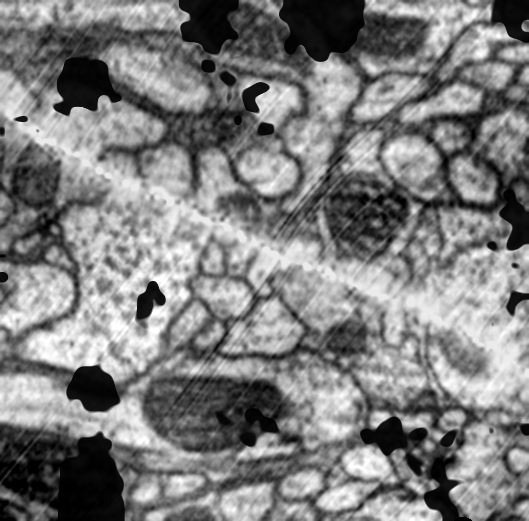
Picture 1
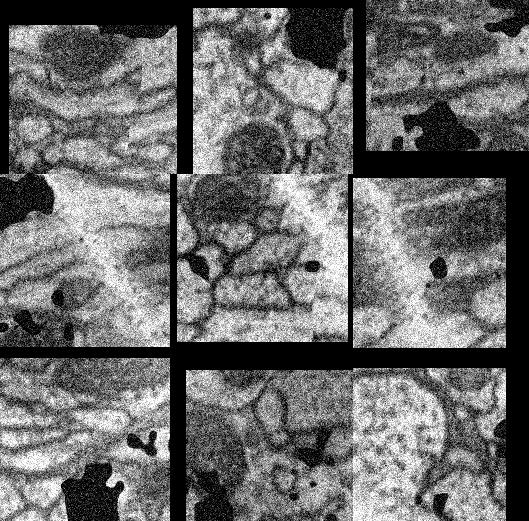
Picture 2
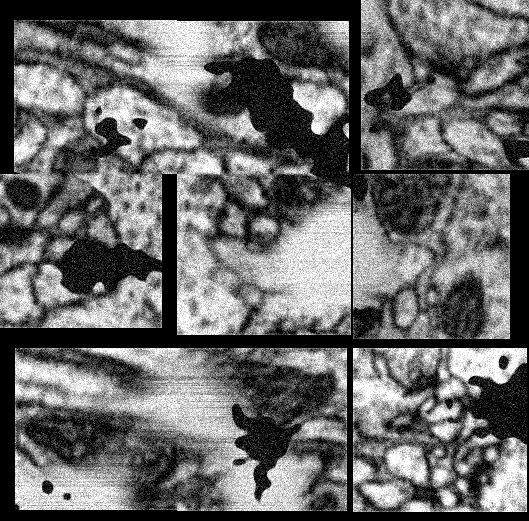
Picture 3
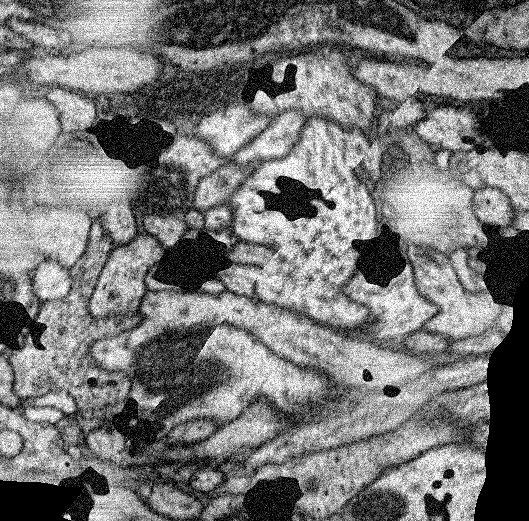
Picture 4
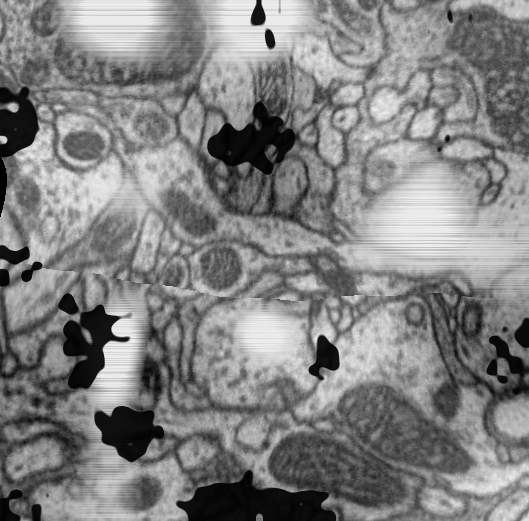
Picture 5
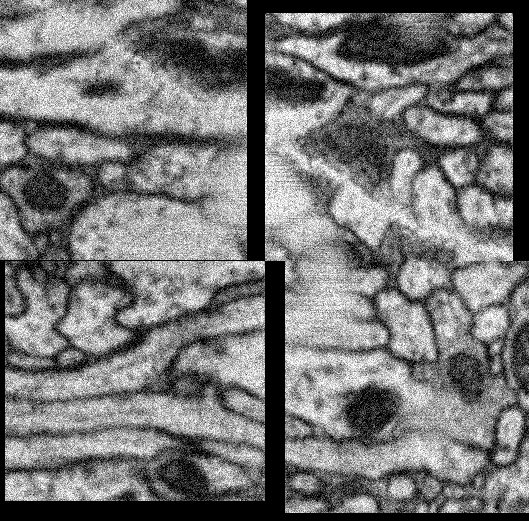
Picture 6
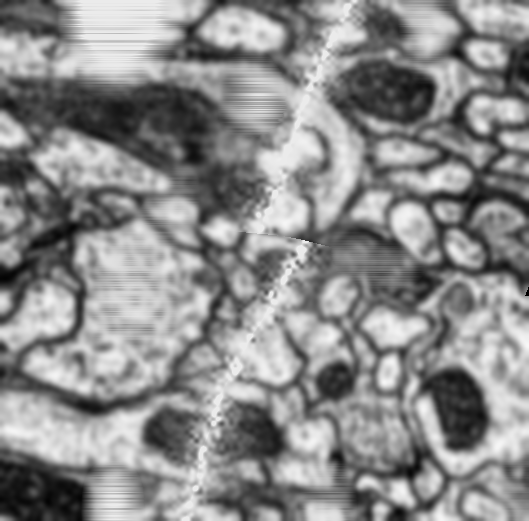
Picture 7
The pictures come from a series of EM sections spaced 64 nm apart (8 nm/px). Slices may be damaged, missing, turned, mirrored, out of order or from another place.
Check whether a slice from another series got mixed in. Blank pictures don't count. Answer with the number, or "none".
5

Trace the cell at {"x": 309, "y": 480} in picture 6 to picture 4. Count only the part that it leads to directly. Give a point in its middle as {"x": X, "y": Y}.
{"x": 205, "y": 480}

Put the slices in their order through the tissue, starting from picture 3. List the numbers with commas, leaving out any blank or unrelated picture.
3, 1, 7, 4, 2, 6

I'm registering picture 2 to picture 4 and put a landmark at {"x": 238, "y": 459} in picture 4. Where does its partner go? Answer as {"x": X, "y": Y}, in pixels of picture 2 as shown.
{"x": 1, "y": 276}

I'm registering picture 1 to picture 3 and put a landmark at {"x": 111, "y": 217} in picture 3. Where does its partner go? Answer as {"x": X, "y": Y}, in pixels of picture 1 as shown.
{"x": 63, "y": 243}

